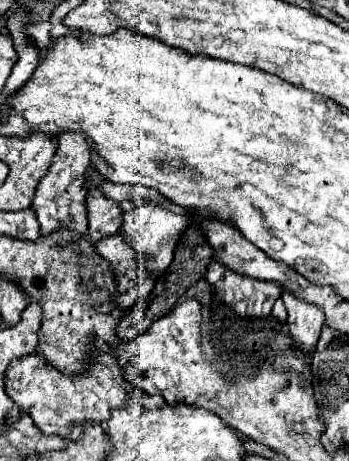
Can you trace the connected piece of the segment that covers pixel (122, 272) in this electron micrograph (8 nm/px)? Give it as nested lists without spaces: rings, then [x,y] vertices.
[[[122,233],[100,239],[96,243],[96,249],[104,259],[110,261],[110,265],[114,269],[118,289],[122,291],[122,295],[118,297],[120,307],[130,309],[138,299],[146,297],[154,289],[158,275],[150,275],[144,281],[136,281],[140,255],[134,251],[134,247],[126,241],[126,237]]]

